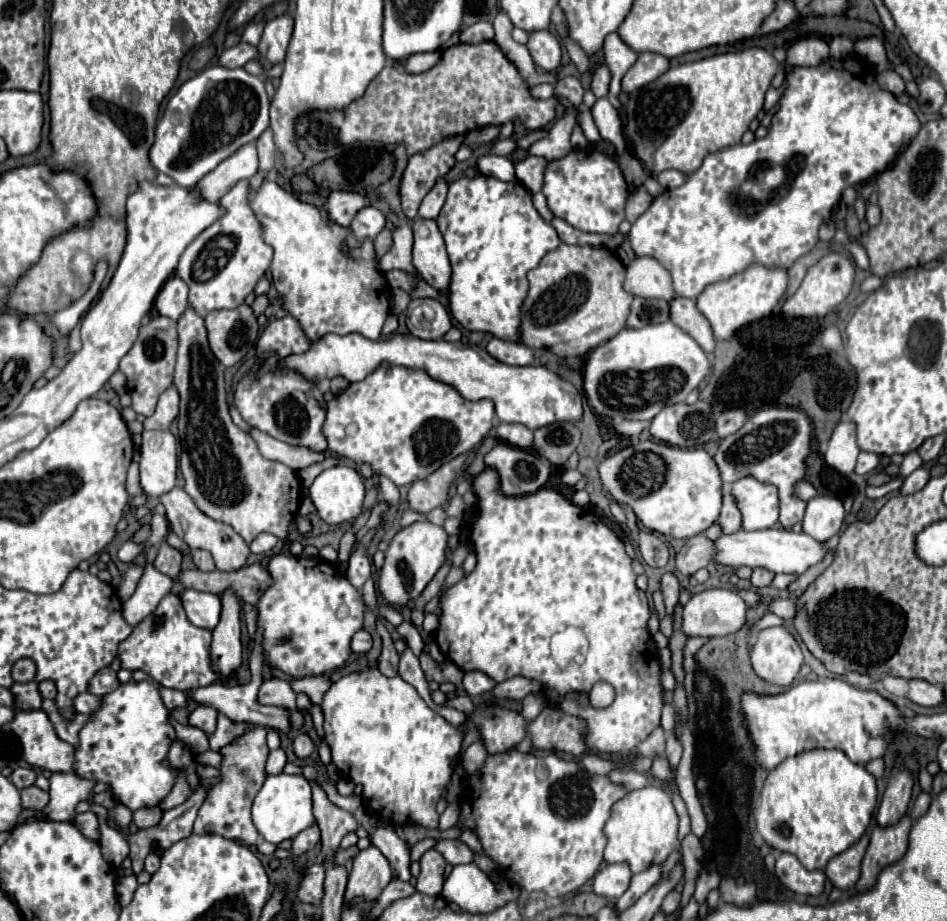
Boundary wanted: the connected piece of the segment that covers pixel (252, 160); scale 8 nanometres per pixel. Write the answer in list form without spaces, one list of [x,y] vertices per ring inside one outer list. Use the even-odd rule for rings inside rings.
[[[245,144],[237,156],[229,156],[225,164],[219,164],[209,176],[203,176],[193,188],[199,190],[201,198],[207,202],[217,202],[225,192],[229,192],[239,180],[247,180],[257,174],[259,160],[255,144]]]

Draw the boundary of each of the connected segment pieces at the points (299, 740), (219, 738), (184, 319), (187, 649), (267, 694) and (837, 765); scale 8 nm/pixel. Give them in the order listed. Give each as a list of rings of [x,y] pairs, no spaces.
[[[299,734],[293,740],[293,750],[295,750],[297,758],[309,758],[313,754],[313,750],[315,750],[315,742],[307,734]]]
[[[219,716],[217,730],[209,736],[209,748],[217,752],[217,750],[223,748],[225,744],[229,744],[229,742],[233,742],[237,736],[241,736],[247,728],[251,728],[251,724],[237,724],[237,722],[229,720],[227,716]]]
[[[189,306],[177,320],[179,348],[177,348],[177,366],[175,366],[175,386],[181,396],[179,410],[179,440],[181,456],[179,470],[185,478],[185,492],[195,500],[197,508],[209,518],[229,524],[247,544],[251,544],[261,532],[271,532],[277,538],[287,538],[287,528],[295,518],[295,512],[301,502],[301,482],[295,470],[281,462],[265,460],[255,444],[255,440],[239,430],[229,416],[227,392],[223,382],[225,366],[215,358],[207,342],[205,320]]]
[[[167,594],[157,606],[157,616],[151,614],[143,618],[133,628],[131,636],[119,644],[119,660],[121,668],[125,670],[143,670],[161,686],[185,692],[189,688],[209,686],[217,682],[217,674],[209,668],[209,648],[211,632],[189,624],[185,610],[181,608],[181,600],[177,600],[177,594]]]
[[[271,678],[265,680],[259,688],[259,700],[261,704],[271,704],[279,708],[289,708],[295,710],[295,692],[287,680],[281,678]]]
[[[815,748],[783,760],[769,772],[759,804],[755,806],[755,822],[759,834],[769,846],[797,856],[807,870],[823,870],[833,856],[845,852],[863,836],[876,807],[877,784],[865,766],[853,764],[841,750]]]

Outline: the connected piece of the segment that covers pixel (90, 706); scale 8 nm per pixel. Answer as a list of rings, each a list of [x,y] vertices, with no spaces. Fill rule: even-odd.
[[[85,692],[85,694],[79,694],[73,700],[73,704],[75,704],[77,712],[81,712],[81,714],[93,714],[93,712],[97,712],[101,708],[101,698],[95,696],[95,694],[91,694],[91,692]]]

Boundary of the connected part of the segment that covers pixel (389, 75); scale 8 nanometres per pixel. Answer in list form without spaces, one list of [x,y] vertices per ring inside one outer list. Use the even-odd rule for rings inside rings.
[[[495,42],[457,44],[441,54],[441,60],[423,74],[397,72],[387,64],[369,84],[365,94],[345,110],[311,110],[297,118],[297,140],[313,150],[353,142],[405,144],[407,154],[425,152],[443,138],[467,134],[485,126],[503,126],[519,120],[527,130],[547,126],[555,116],[555,98],[535,100],[517,66]],[[479,112],[479,126],[477,126]]]

